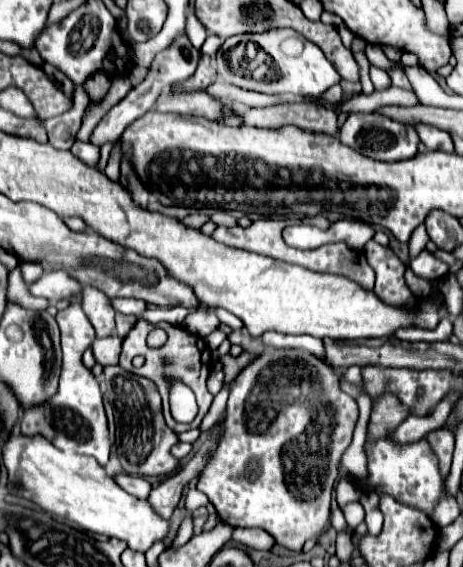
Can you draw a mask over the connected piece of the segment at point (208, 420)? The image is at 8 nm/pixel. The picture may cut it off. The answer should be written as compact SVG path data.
M224 387L214 397L208 413L203 418L199 426L201 433L212 428L212 426L222 417L226 409L229 392L230 392L230 389L228 387Z

